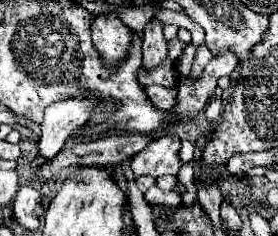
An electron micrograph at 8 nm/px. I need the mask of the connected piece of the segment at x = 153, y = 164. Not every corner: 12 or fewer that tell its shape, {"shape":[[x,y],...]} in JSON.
{"shape":[[177,135],[155,137],[133,155],[135,177],[177,175]]}

